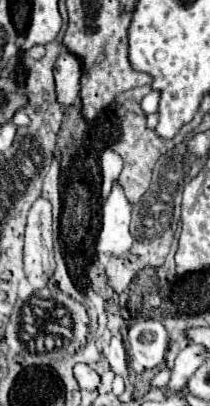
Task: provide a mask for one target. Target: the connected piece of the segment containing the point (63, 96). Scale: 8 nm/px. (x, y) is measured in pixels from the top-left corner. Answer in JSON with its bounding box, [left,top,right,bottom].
[54,52,80,106]

